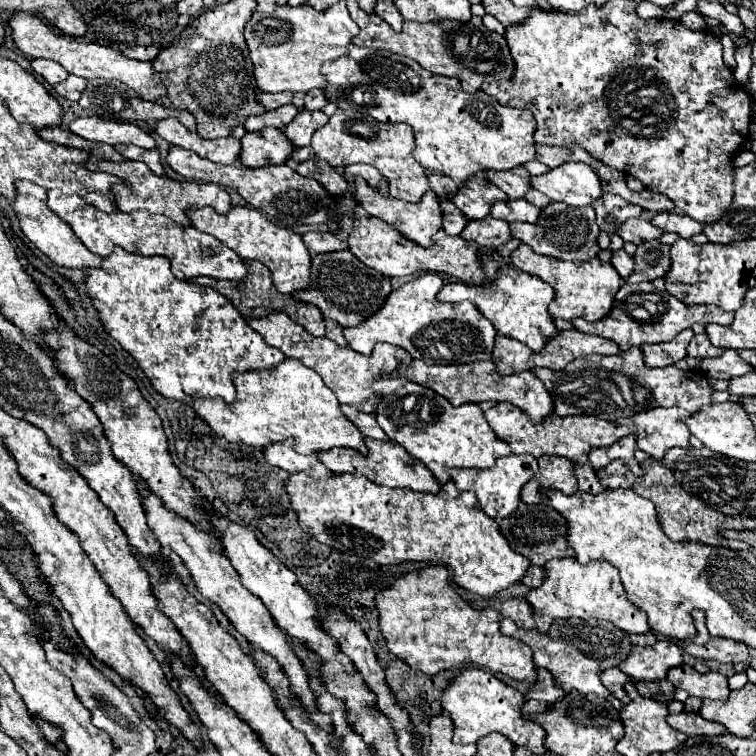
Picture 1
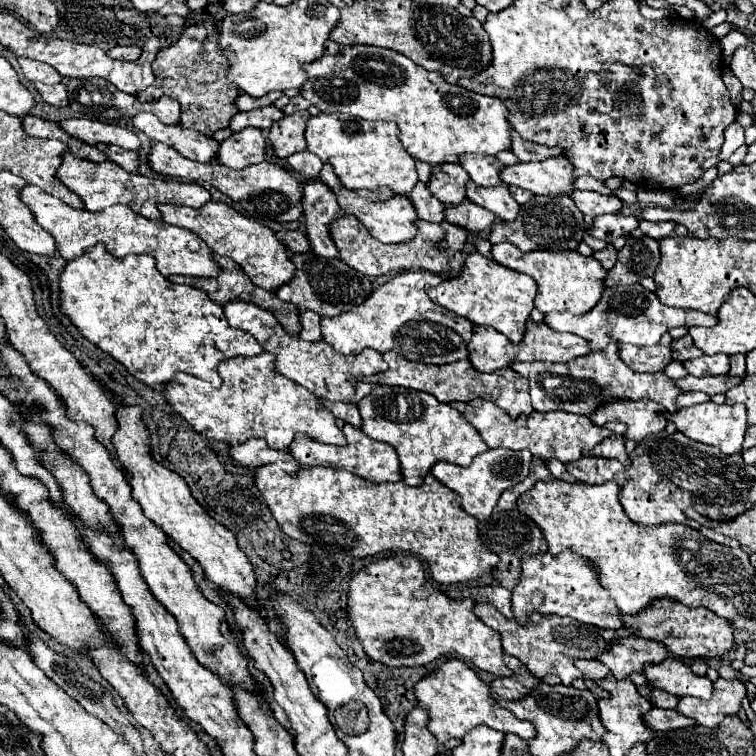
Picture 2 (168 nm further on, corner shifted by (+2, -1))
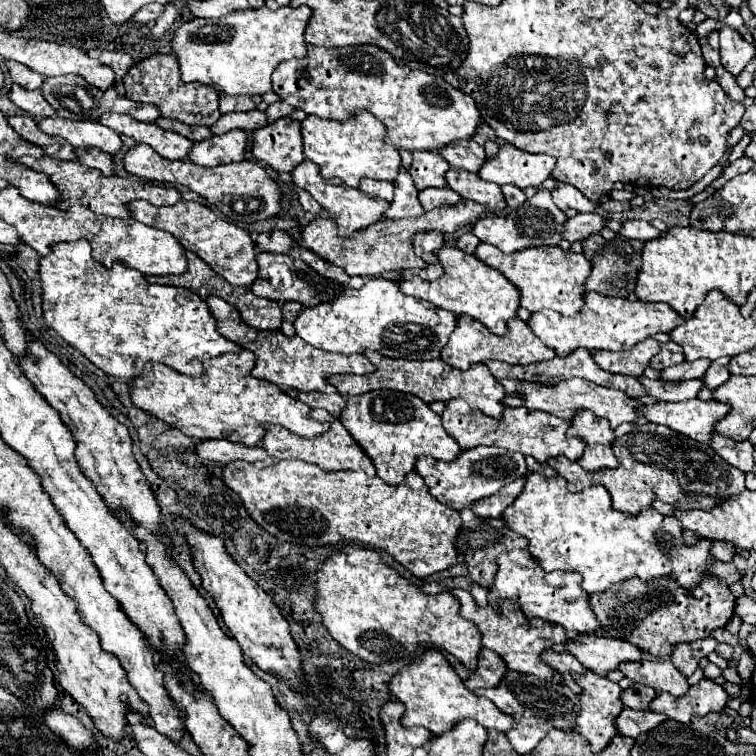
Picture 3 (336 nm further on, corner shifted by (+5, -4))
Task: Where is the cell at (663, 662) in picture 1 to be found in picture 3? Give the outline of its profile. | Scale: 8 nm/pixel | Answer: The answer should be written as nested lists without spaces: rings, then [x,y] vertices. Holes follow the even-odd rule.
[[[580,634],[576,640],[568,640],[566,650],[574,654],[580,664],[600,676],[606,676],[608,670],[618,668],[620,662],[640,660],[644,652],[630,642],[618,638],[602,638],[602,636],[584,636]]]

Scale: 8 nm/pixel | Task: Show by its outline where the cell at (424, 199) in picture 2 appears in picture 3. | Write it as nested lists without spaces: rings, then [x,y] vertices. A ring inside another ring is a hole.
[[[400,166],[400,174],[394,182],[394,200],[390,202],[390,208],[386,212],[388,218],[412,218],[424,214],[420,202],[418,202],[418,190],[414,188],[414,182],[404,166]]]

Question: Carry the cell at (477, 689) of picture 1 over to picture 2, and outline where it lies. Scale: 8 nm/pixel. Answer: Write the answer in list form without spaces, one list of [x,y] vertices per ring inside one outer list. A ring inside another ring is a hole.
[[[449,659],[443,663],[437,671],[429,673],[425,679],[421,679],[415,685],[415,695],[419,703],[429,713],[429,731],[439,739],[439,743],[445,743],[447,739],[463,739],[463,735],[477,725],[487,725],[491,729],[503,731],[503,733],[515,733],[525,741],[535,739],[535,727],[533,723],[519,721],[511,711],[503,709],[493,697],[491,687],[479,679],[479,675],[461,659]]]

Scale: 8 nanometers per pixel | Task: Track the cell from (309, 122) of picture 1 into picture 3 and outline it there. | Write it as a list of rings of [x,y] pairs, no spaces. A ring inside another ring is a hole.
[[[280,118],[256,130],[252,136],[252,156],[276,172],[290,172],[304,160],[300,122]]]

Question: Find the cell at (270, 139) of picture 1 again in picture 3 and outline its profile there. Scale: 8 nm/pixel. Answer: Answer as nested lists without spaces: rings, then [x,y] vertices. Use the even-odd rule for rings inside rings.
[[[240,130],[226,132],[222,136],[210,136],[196,142],[190,150],[188,160],[198,166],[220,166],[230,162],[242,162],[246,148],[246,134]]]

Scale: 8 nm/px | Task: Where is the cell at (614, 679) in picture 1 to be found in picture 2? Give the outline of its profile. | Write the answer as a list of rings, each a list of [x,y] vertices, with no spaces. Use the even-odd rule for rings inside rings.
[[[577,659],[577,661],[575,661],[575,665],[577,665],[577,669],[583,673],[587,689],[589,689],[597,699],[601,699],[603,695],[607,695],[607,693],[605,693],[603,689],[599,689],[599,685],[597,685],[597,681],[599,681],[599,679],[603,679],[603,677],[609,677],[609,675],[611,675],[611,673],[607,671],[607,667],[603,667],[603,663],[599,663],[597,659],[593,659],[593,661]]]

